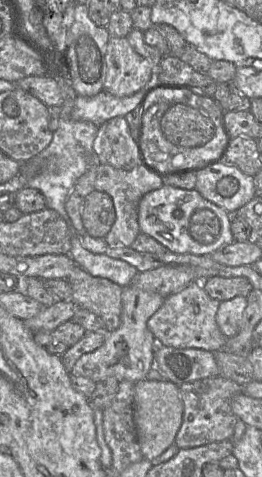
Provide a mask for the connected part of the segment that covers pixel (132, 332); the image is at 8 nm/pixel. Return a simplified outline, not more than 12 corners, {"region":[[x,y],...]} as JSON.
{"region":[[123,287],[119,327],[71,374],[138,382],[155,366],[147,326],[165,297]]}

